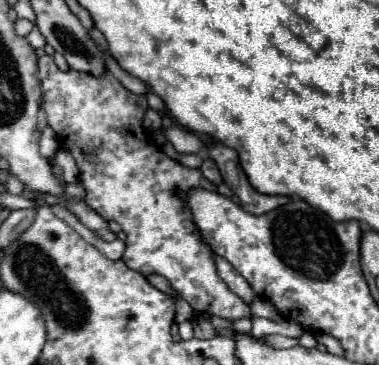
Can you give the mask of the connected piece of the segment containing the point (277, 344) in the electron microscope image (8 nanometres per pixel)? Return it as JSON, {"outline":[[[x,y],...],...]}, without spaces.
{"outline":[[[277,334],[275,336],[265,336],[265,340],[273,348],[293,348],[293,346],[299,344],[297,338],[285,338],[285,336],[277,336]]]}

